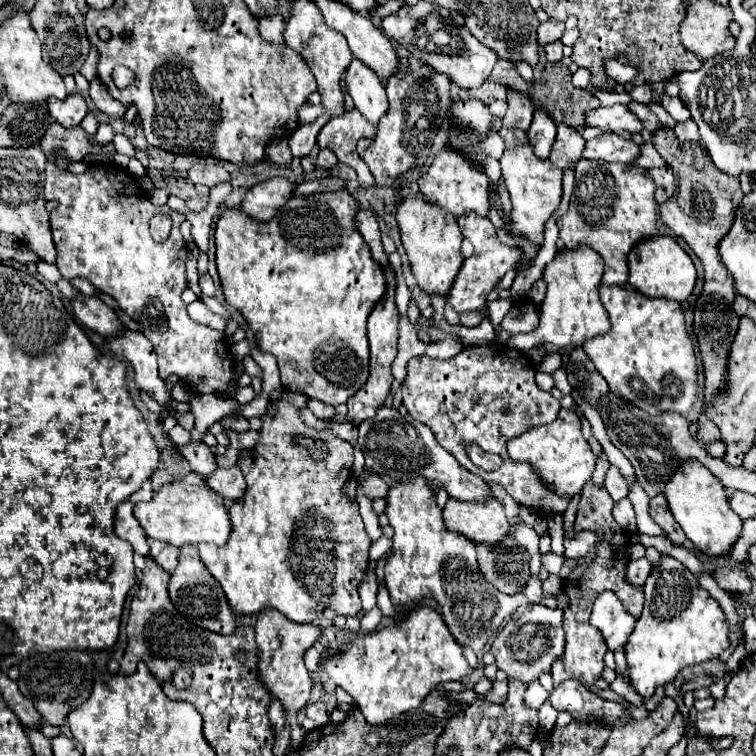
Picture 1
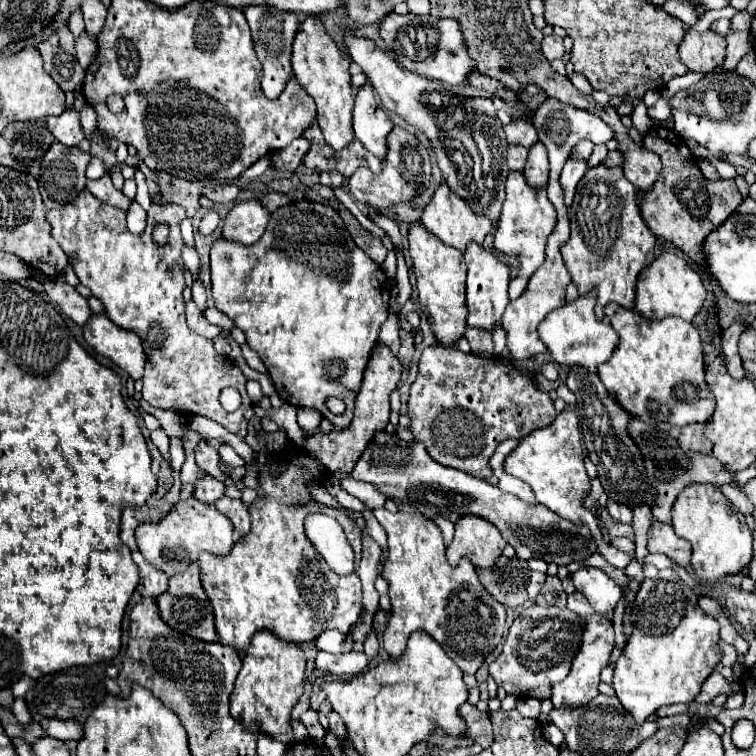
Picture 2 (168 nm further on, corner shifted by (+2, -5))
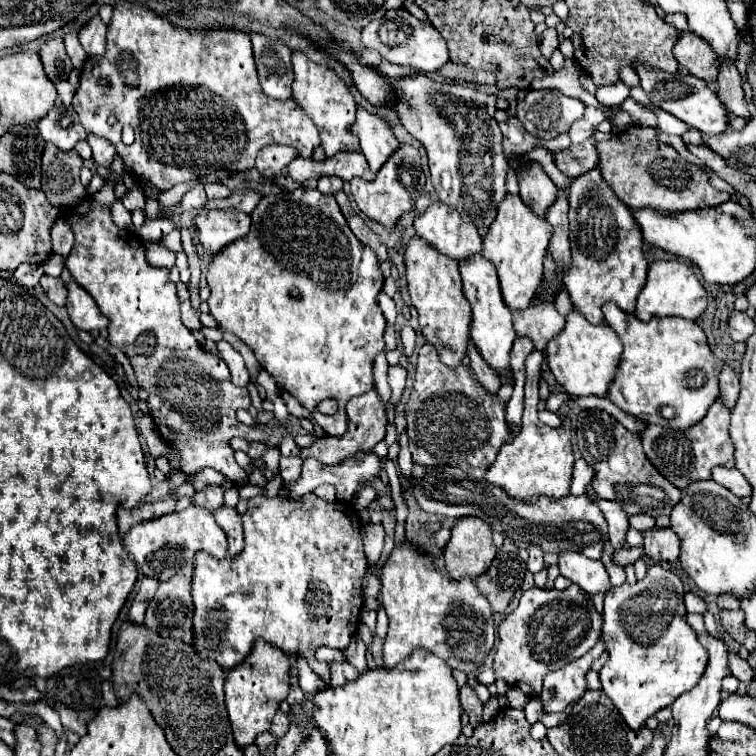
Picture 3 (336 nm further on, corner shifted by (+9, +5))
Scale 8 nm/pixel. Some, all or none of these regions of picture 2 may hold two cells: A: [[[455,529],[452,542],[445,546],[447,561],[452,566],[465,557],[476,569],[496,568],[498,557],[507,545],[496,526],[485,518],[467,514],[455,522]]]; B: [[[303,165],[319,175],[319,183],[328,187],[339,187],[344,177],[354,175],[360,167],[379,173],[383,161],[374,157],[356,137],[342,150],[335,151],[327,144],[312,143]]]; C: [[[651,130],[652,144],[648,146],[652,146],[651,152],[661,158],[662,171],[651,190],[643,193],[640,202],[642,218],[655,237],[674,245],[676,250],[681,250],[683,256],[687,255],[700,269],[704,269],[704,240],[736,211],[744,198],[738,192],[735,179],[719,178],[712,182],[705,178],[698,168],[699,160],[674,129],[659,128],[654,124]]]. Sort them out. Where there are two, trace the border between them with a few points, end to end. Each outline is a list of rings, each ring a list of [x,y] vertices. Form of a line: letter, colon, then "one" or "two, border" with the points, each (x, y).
A: one
B: two, border (318, 174), (322, 170), (336, 170), (343, 177)
C: one

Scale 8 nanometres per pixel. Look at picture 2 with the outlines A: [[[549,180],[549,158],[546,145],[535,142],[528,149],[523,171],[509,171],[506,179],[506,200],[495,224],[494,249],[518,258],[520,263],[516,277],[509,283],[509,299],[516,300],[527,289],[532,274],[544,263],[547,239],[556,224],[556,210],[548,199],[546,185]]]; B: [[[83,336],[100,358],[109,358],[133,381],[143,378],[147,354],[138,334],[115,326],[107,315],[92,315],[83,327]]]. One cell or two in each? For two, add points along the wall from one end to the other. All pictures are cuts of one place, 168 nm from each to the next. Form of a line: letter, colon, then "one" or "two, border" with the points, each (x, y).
A: two, border (523, 171), (525, 180), (531, 186), (544, 187)
B: one

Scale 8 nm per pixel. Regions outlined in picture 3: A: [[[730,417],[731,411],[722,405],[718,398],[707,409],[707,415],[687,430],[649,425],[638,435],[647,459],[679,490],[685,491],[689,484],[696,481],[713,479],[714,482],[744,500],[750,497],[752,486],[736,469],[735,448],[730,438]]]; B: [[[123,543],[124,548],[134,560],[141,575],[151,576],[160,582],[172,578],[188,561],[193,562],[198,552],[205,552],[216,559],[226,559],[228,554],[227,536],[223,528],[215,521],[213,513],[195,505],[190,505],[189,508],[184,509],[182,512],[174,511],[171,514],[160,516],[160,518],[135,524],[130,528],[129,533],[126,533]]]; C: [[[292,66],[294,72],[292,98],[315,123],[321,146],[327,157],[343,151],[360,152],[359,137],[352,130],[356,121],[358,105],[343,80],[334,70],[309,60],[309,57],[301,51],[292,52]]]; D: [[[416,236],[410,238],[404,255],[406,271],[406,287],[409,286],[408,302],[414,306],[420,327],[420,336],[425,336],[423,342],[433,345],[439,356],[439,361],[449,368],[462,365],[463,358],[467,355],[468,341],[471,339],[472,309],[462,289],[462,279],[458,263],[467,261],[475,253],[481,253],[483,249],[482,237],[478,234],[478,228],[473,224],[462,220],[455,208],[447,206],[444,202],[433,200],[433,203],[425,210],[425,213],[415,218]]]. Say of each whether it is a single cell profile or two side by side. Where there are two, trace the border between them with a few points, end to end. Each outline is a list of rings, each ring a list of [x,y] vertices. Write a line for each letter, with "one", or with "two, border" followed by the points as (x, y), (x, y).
A: two, border (735, 467), (716, 465), (711, 470), (712, 478)
B: one
C: one
D: two, border (416, 235), (440, 253), (458, 262)

